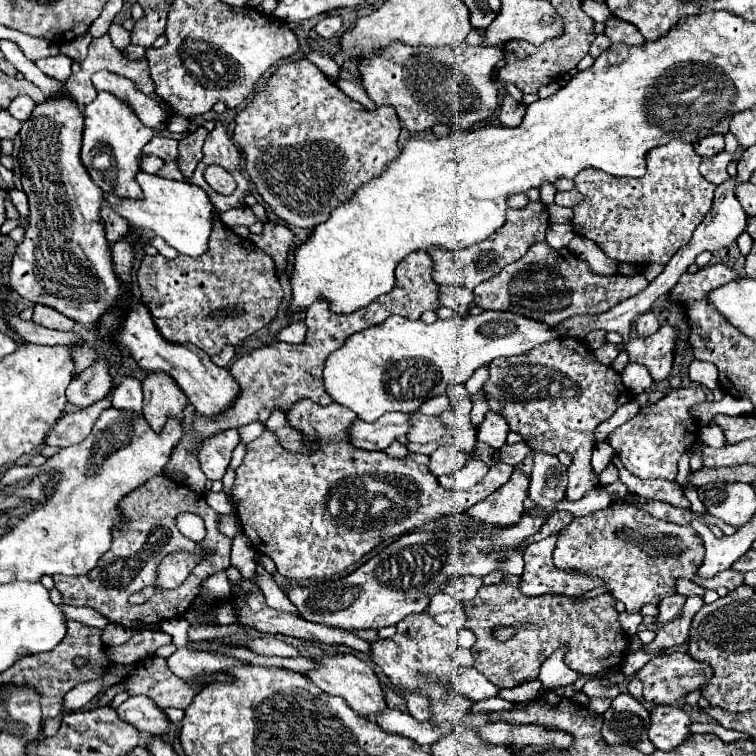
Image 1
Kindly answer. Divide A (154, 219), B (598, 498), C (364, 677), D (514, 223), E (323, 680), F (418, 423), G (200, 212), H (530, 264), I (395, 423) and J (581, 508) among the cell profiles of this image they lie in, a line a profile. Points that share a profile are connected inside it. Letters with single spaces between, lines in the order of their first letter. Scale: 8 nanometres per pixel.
A G
B J
C E
D
F
H
I

